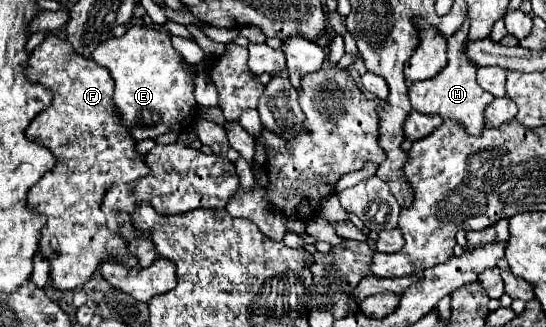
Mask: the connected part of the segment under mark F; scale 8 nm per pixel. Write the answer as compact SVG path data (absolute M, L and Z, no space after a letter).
M49 34L31 54L27 76L31 82L39 82L53 90L53 104L49 110L41 112L27 128L27 138L43 144L57 156L57 166L41 176L41 180L29 190L29 208L47 216L47 224L41 230L39 250L51 262L51 282L57 290L75 290L83 286L95 272L97 264L105 258L125 256L127 242L119 234L113 234L107 228L105 216L101 212L101 202L105 192L115 182L133 182L149 174L149 166L145 166L143 156L137 152L135 138L129 138L129 128L121 122L121 114L113 106L113 78L111 74L95 66L91 58L81 58L73 54L73 46L63 36Z

